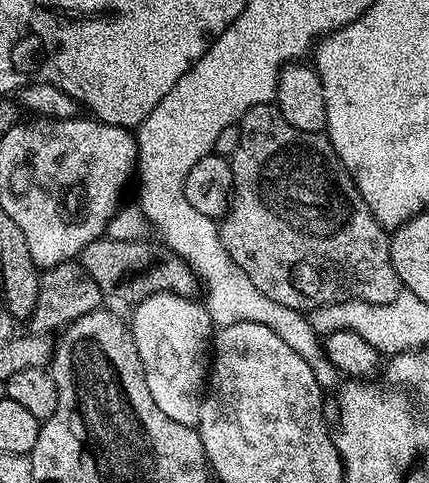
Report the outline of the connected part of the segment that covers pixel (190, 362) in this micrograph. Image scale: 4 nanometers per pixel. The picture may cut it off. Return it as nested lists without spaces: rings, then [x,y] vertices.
[[[162,292],[145,298],[134,305],[132,316],[129,316],[131,336],[137,342],[137,354],[141,354],[141,362],[145,370],[145,382],[149,382],[149,394],[153,394],[153,402],[173,422],[198,425],[199,411],[203,405],[203,394],[209,379],[209,352],[213,344],[213,325],[207,312],[206,303],[198,299]]]

